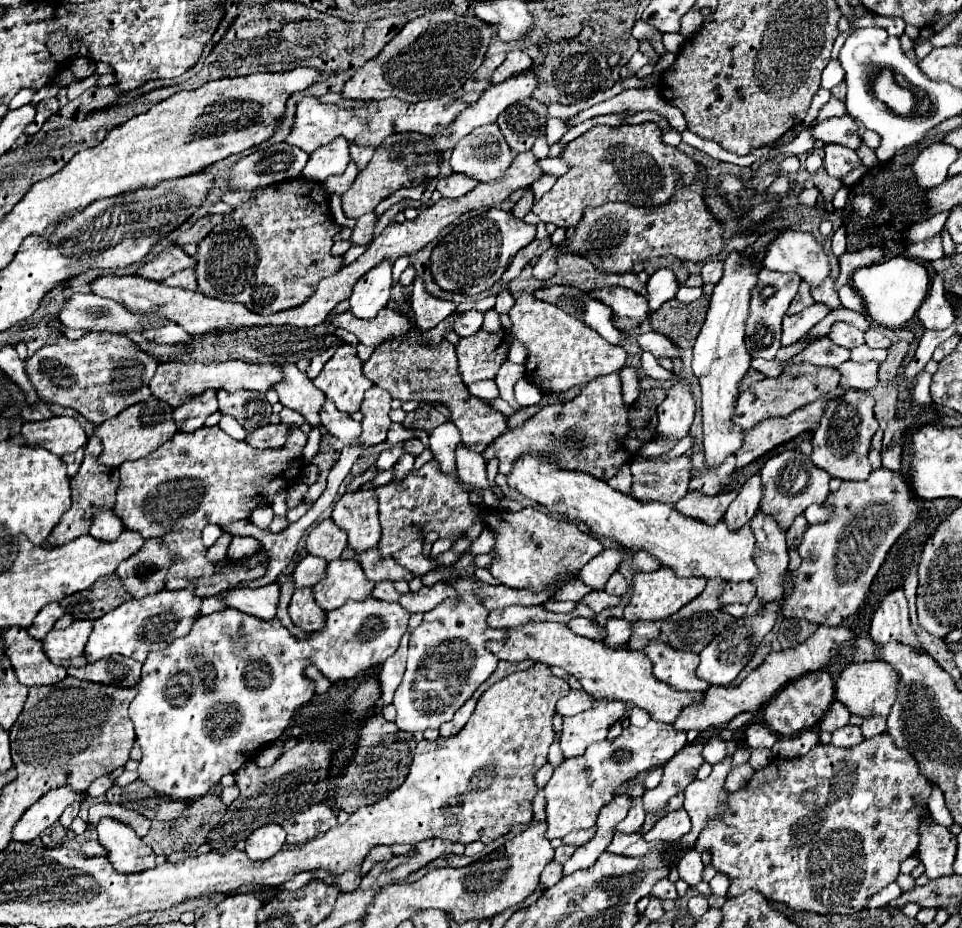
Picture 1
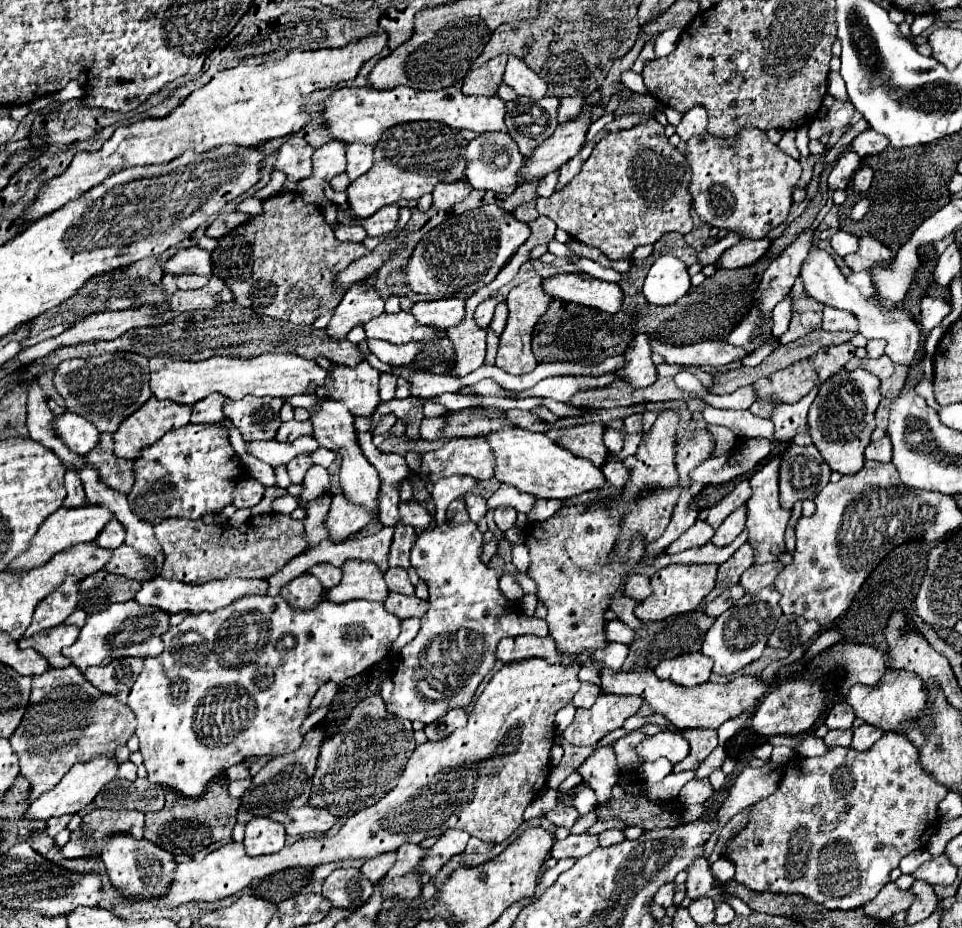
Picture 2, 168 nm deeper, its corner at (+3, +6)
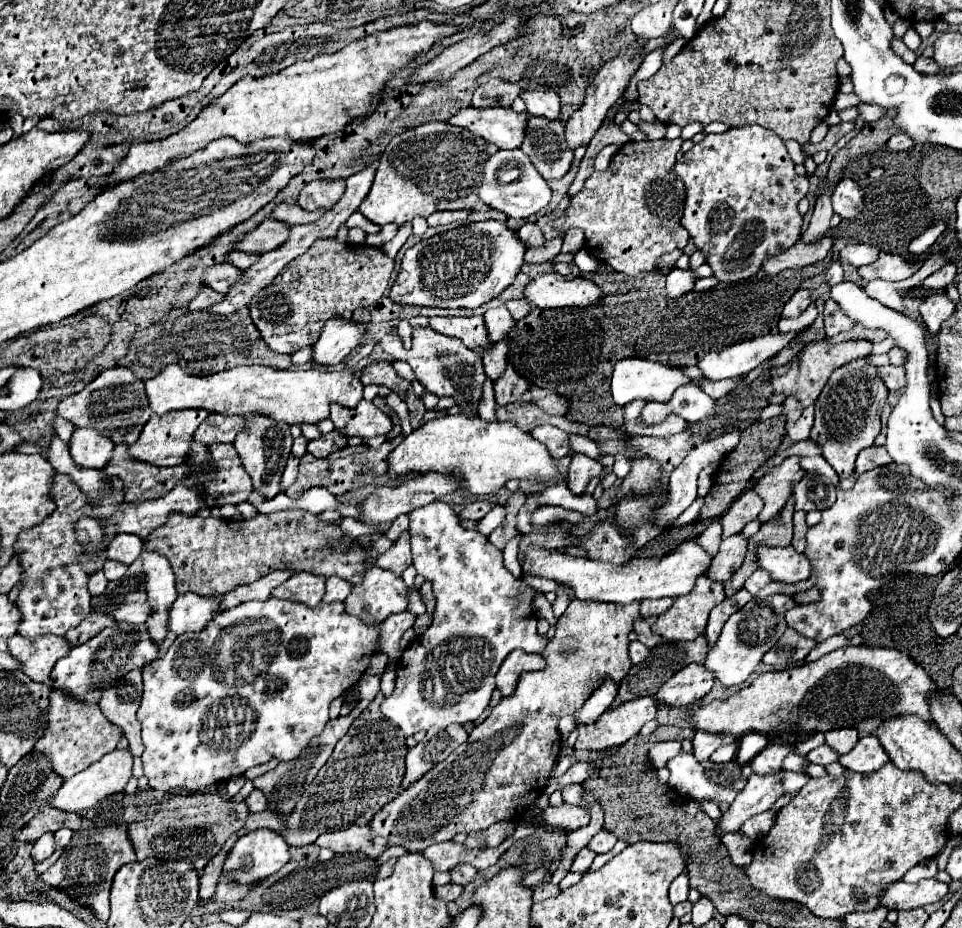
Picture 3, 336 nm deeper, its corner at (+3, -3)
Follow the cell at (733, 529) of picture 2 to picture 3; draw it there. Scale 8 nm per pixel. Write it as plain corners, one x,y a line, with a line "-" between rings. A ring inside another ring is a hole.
735,534
731,538
725,538
721,542
719,552
713,556
711,568
707,570
707,576
715,582
725,582
729,580
737,568
743,564
747,554
747,540
743,538
743,534

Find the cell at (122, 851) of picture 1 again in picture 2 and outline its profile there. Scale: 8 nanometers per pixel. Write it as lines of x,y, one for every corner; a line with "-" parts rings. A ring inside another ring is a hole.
125,833
107,835
103,839
101,859
105,863
109,881
115,885
115,889
119,889
123,897
161,895
167,889
167,883
171,883
171,871
175,869
175,859
167,851
147,839
137,841

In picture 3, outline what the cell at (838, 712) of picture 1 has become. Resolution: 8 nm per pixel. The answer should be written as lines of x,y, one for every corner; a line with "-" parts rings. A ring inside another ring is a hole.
839,728
839,730
831,730
825,734
827,738
827,746
831,746
833,752
837,752
839,756
847,754
853,750
853,746
857,744
859,736
857,736
857,730
855,728

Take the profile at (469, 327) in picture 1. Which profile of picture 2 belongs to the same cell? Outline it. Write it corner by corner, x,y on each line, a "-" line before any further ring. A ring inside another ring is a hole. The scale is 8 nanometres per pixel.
487,299
487,301
483,301
483,303
477,305
477,309
475,309
475,323
477,323
481,329
487,329
487,325
491,323
495,305
497,305
495,299

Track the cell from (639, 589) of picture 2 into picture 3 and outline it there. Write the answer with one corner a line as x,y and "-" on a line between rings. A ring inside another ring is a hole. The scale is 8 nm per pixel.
663,598
663,600
643,600
641,602
641,616
649,618
649,616
661,616
663,612
667,612
667,608
671,608
675,600
673,598

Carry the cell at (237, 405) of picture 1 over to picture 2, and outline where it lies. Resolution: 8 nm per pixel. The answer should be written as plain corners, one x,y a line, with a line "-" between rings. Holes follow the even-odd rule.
245,395
239,401
227,399
223,405
223,413
235,423
245,441
273,439
275,431
281,425
279,419
281,407
283,399

